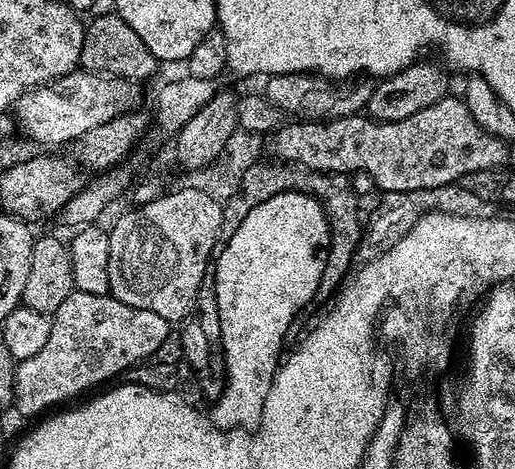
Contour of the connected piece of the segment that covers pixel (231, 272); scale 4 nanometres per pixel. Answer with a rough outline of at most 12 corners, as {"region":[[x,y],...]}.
{"region":[[286,188],[215,258],[221,426],[263,410],[328,217]]}

